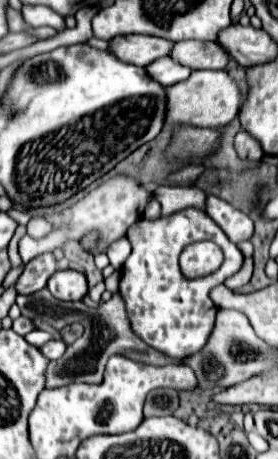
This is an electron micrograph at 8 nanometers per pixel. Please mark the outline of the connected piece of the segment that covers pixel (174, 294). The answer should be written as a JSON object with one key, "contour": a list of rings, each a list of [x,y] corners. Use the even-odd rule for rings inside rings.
{"contour":[[[186,208],[168,218],[160,220],[138,220],[128,228],[128,240],[132,242],[132,254],[124,262],[120,274],[120,294],[126,304],[126,314],[134,334],[144,340],[148,346],[156,348],[171,357],[184,359],[200,352],[216,322],[218,308],[210,300],[210,290],[218,284],[224,284],[226,278],[236,274],[244,264],[244,254],[236,244],[228,240],[228,236],[206,216],[204,210]],[[212,240],[224,252],[222,266],[202,278],[186,278],[180,272],[178,256],[182,250],[194,242]]]}

